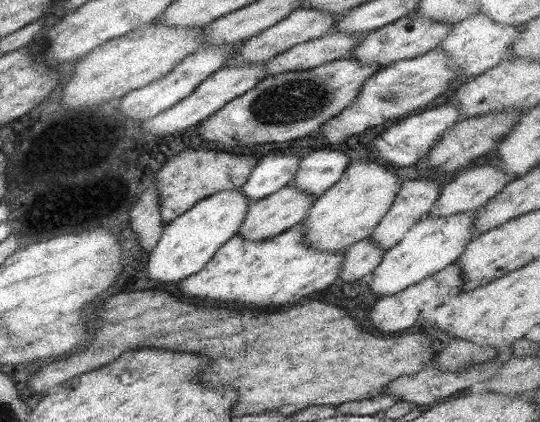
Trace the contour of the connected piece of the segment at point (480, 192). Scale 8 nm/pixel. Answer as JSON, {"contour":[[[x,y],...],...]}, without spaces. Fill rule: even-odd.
{"contour":[[[482,164],[468,168],[443,185],[427,217],[471,213],[500,193],[509,181],[509,177],[496,166]]]}

